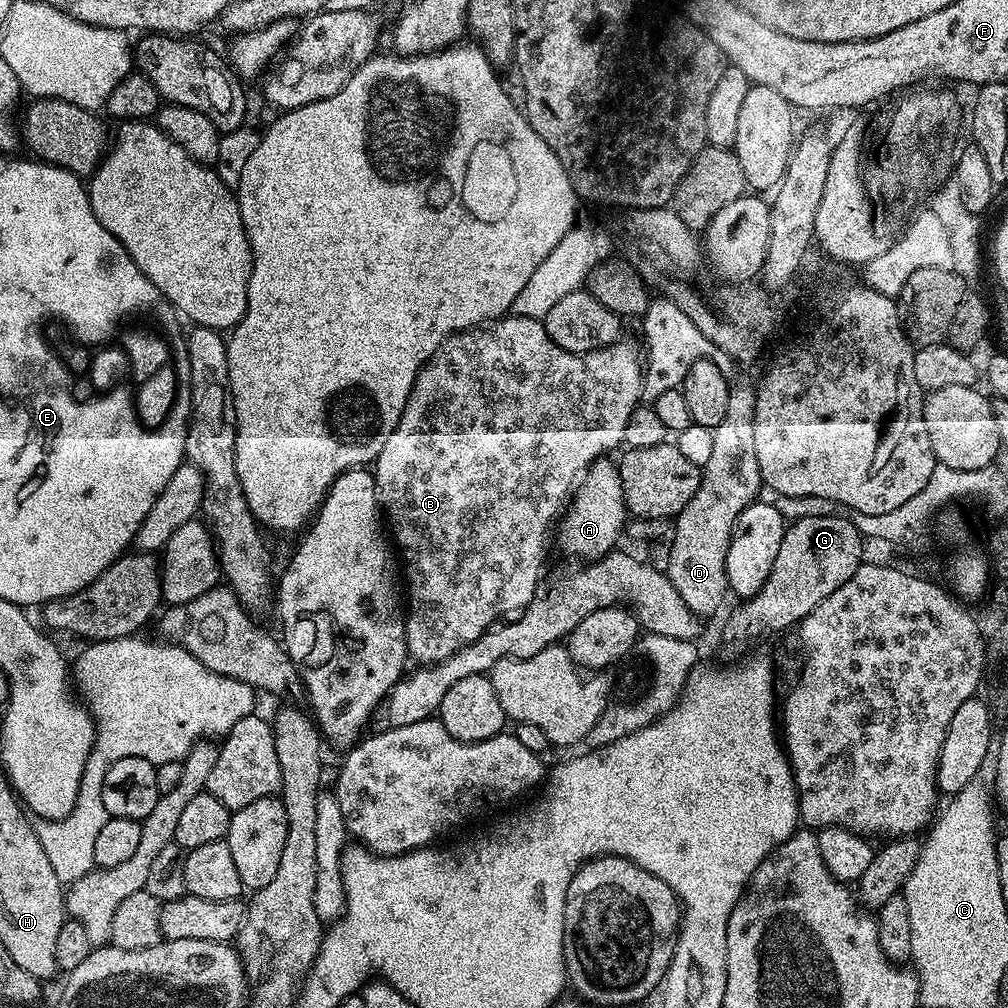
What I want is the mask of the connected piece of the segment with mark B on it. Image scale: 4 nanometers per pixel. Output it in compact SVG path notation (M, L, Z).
M509 314L501 316L499 320L489 323L487 326L473 328L467 332L457 332L447 340L443 346L432 357L431 361L425 364L424 369L418 374L416 385L412 387L412 393L408 399L408 405L404 408L402 418L398 422L398 426L394 430L394 434L390 434L390 438L386 438L386 446L382 446L382 454L378 454L374 465L374 475L376 477L376 493L380 499L380 506L383 515L386 517L387 527L390 529L391 539L394 541L395 547L398 549L399 559L402 561L402 576L408 579L408 588L406 584L406 615L404 617L404 637L408 643L409 657L421 665L441 664L446 658L450 658L450 654L454 654L458 650L462 650L462 646L470 646L470 642L474 642L479 636L493 627L501 618L507 617L509 614L519 613L528 607L529 602L535 598L540 584L540 571L544 568L544 555L547 554L548 548L544 543L548 540L548 531L553 531L554 525L561 519L562 513L567 509L570 503L570 497L573 495L577 484L584 478L584 473L588 471L590 465L595 460L601 459L605 455L607 448L621 447L624 444L624 435L626 434L626 422L630 422L630 414L641 403L641 392L643 390L644 369L642 367L642 352L631 344L627 338L621 338L614 344L607 344L604 348L599 348L593 352L567 352L562 350L550 338L550 334L546 334L543 319L535 320L529 316L518 316Z

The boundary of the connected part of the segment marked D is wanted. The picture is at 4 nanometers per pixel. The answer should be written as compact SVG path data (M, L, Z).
M733 383L730 387L730 402L726 406L726 415L718 426L712 429L714 447L710 458L700 474L700 485L696 496L682 509L674 521L674 540L667 545L668 565L666 571L670 582L674 582L674 590L678 590L682 602L690 606L695 616L707 618L712 616L720 608L724 595L729 595L728 575L726 574L726 554L730 550L730 542L734 534L734 526L746 510L746 506L757 503L756 496L762 489L760 471L758 470L758 458L754 454L754 410L756 409L756 388L748 384Z

